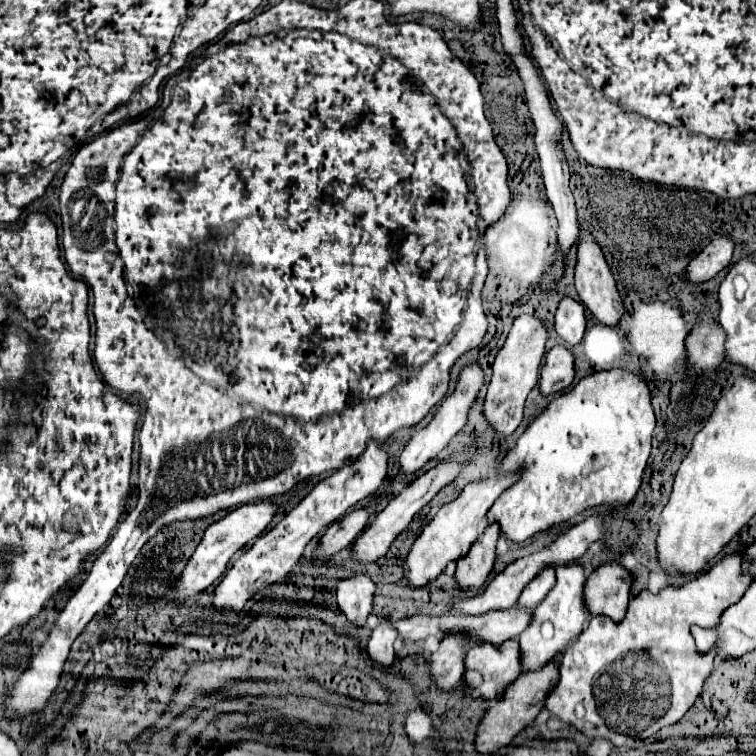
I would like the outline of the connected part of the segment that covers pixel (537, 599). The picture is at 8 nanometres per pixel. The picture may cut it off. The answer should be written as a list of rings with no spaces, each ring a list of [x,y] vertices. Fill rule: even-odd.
[[[554,566],[550,568],[544,568],[526,588],[524,588],[524,592],[522,592],[522,596],[520,596],[520,606],[524,606],[524,608],[528,608],[528,610],[534,610],[544,598],[546,598],[546,594],[552,590],[552,586],[554,586],[554,582],[556,582],[556,574],[554,574]]]

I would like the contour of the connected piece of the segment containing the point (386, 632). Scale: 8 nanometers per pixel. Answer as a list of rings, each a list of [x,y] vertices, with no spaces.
[[[380,616],[380,622],[374,628],[374,632],[372,632],[370,640],[368,640],[368,646],[366,646],[368,656],[378,664],[390,666],[394,662],[394,658],[396,658],[394,646],[392,646],[396,638],[398,638],[398,630],[392,626],[390,618]]]

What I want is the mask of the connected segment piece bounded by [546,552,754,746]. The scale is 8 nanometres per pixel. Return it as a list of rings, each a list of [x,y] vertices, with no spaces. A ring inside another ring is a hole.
[[[744,552],[728,554],[694,580],[682,586],[666,586],[658,594],[642,590],[630,600],[628,612],[620,622],[592,616],[588,628],[564,652],[560,660],[560,682],[548,694],[546,708],[560,720],[582,730],[588,738],[606,738],[614,746],[630,744],[634,738],[646,740],[660,728],[678,722],[700,696],[716,660],[716,650],[696,654],[690,628],[694,624],[700,628],[716,626],[720,614],[742,598],[754,580],[752,574],[744,572],[742,558]],[[626,652],[646,652],[650,658],[648,662],[628,658],[632,662],[626,668],[612,666]],[[604,730],[612,730],[618,736],[604,736]]]

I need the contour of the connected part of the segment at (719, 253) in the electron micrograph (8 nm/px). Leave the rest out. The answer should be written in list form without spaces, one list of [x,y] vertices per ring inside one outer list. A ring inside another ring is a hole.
[[[728,236],[714,238],[704,250],[700,250],[686,266],[684,276],[692,284],[702,284],[714,278],[720,270],[724,270],[732,260],[734,244]]]

